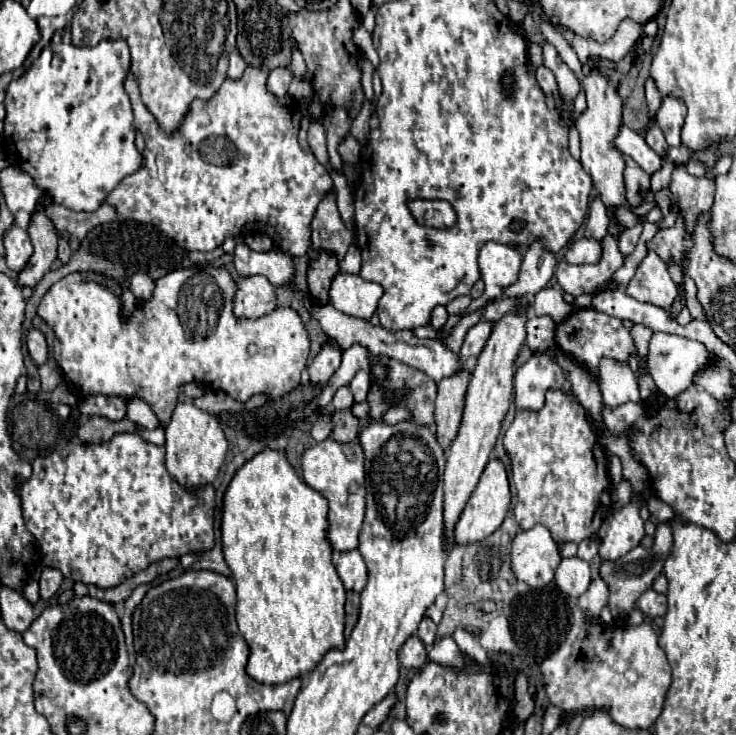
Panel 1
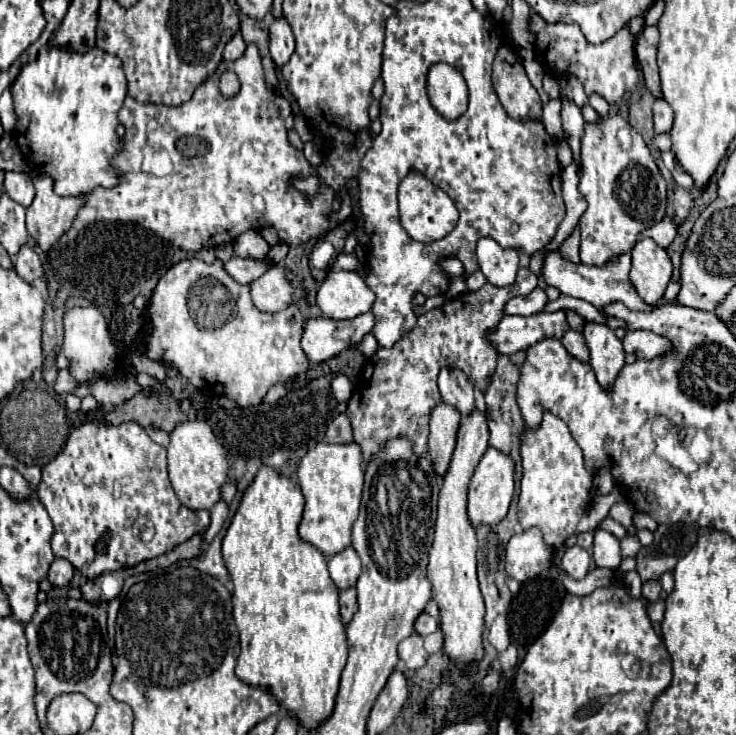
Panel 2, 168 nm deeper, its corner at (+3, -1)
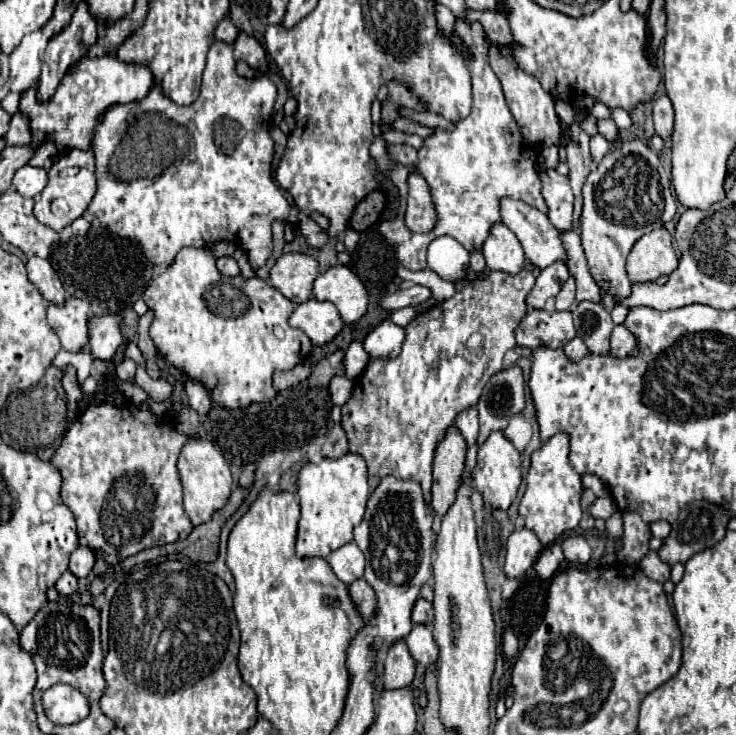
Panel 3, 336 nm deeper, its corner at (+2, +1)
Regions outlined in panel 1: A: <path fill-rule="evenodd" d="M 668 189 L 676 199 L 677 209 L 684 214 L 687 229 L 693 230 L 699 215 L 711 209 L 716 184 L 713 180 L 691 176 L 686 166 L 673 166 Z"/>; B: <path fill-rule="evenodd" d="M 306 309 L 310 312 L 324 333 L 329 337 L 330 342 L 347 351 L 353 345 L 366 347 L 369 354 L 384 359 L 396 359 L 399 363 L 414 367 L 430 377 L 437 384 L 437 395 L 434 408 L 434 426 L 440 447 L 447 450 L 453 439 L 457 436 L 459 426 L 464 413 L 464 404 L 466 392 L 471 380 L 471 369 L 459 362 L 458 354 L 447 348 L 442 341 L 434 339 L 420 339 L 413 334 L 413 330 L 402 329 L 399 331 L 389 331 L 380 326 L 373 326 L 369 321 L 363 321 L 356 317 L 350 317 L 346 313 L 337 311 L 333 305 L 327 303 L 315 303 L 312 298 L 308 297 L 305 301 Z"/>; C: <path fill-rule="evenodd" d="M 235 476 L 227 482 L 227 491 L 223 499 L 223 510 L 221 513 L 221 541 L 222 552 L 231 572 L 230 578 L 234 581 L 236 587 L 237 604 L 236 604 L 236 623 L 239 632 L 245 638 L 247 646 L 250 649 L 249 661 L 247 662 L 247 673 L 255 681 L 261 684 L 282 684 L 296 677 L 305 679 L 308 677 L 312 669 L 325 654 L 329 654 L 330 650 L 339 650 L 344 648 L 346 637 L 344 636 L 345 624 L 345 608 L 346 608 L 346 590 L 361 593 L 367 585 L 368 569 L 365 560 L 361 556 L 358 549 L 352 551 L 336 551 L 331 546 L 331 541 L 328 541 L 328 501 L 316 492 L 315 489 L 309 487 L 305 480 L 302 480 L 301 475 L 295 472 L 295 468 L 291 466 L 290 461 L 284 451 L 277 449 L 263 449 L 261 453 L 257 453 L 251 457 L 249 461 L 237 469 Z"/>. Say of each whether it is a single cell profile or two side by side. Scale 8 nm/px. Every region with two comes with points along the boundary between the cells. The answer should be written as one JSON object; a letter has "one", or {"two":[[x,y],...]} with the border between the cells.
{"A":"one","B":{"two":[[463,365],[456,372],[443,378],[437,384]]},"C":{"two":[[334,550],[331,554],[332,565],[346,589]]}}

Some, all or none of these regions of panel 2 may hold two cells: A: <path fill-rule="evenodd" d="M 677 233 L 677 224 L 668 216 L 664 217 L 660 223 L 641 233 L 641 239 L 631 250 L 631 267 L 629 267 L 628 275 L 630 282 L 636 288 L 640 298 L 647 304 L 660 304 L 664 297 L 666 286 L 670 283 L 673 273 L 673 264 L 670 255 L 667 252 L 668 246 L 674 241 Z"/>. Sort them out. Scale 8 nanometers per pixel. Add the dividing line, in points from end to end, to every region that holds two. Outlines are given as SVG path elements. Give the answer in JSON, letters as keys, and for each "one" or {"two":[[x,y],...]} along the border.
{"A":{"two":[[641,237],[651,237],[666,249]]}}

